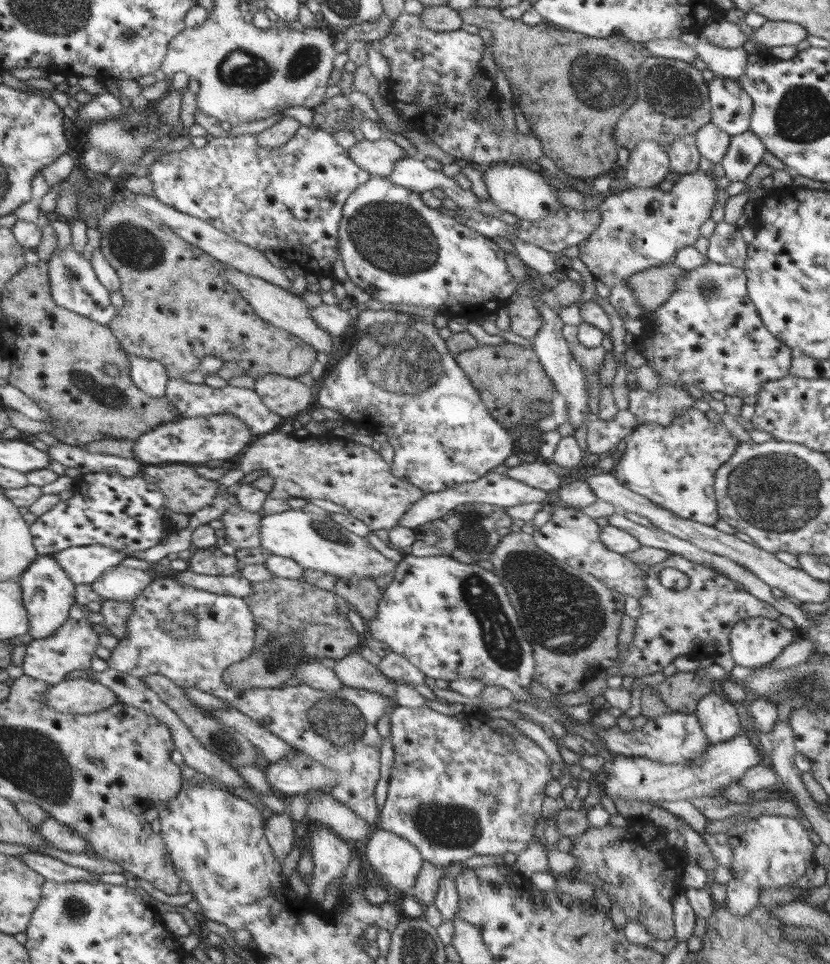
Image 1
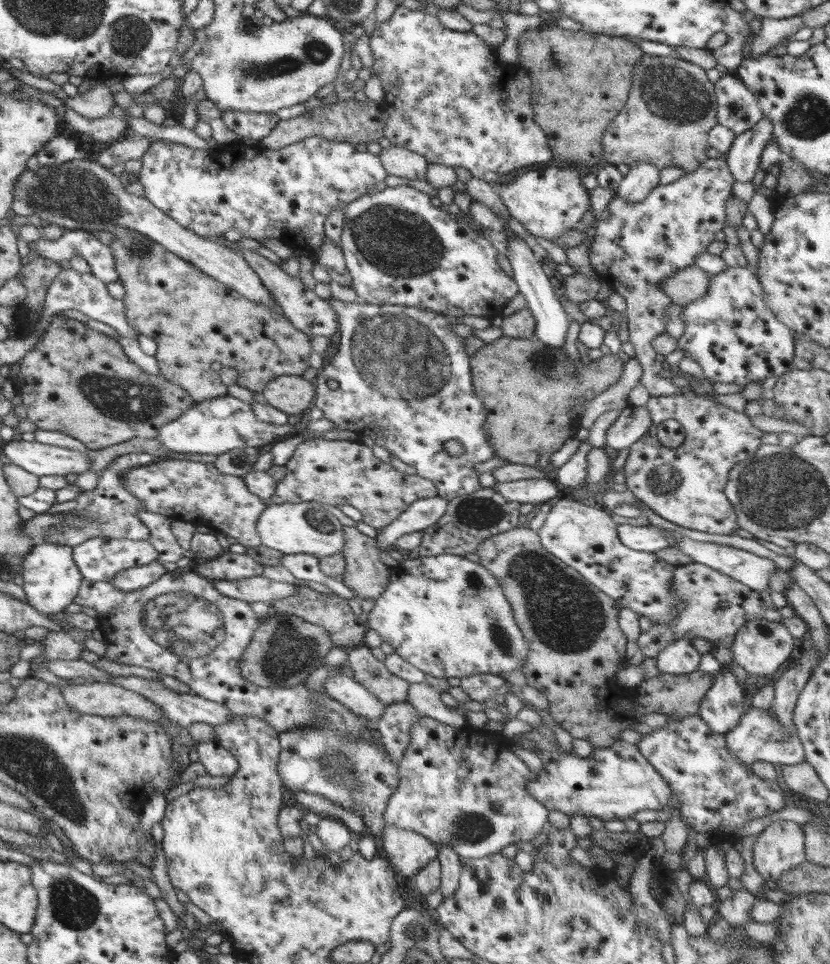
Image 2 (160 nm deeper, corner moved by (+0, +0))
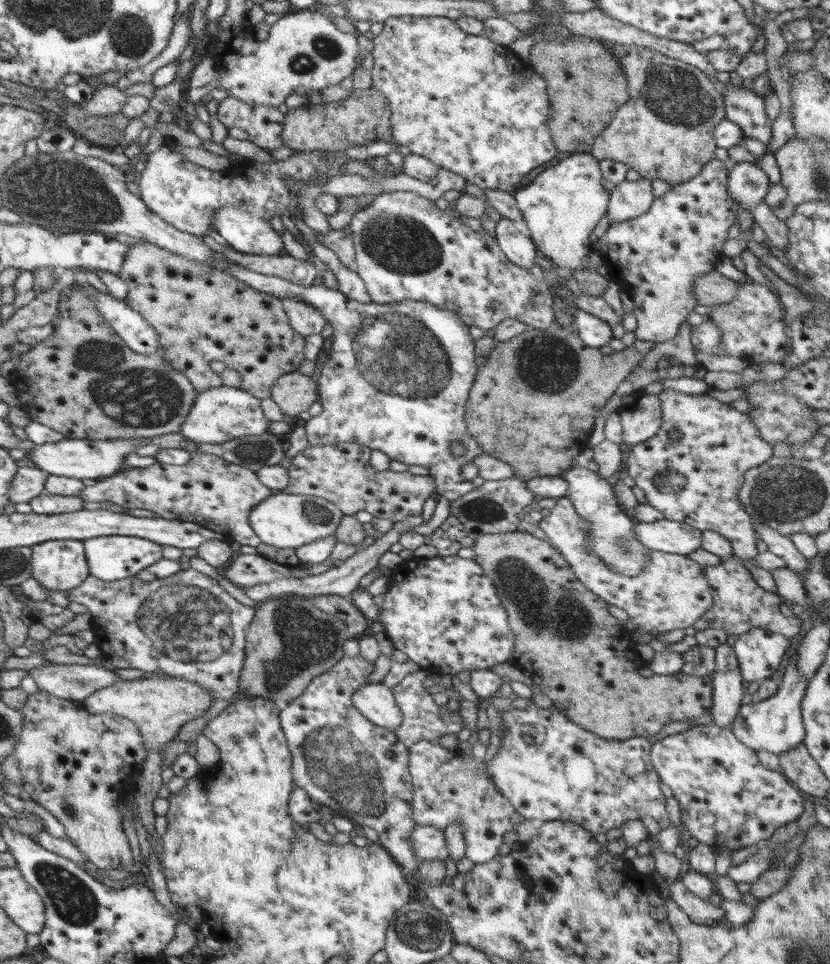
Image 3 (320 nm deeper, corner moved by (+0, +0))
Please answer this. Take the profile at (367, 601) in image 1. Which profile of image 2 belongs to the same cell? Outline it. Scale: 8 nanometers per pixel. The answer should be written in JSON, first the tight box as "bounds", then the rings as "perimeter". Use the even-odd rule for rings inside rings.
{"bounds":[340,526,389,600],"perimeter":[[[343,526],[346,569],[340,583],[354,591],[357,600],[377,599],[388,585],[389,567],[380,561],[376,538],[369,538],[352,526]]]}

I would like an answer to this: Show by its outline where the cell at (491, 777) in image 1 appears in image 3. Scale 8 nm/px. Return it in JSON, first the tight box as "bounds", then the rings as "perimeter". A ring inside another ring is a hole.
{"bounds":[408,740,527,864],"perimeter":[[[422,740],[410,745],[408,764],[413,789],[413,819],[418,825],[435,826],[441,831],[447,824],[460,823],[465,836],[465,856],[475,864],[487,863],[498,855],[504,834],[527,819],[516,812],[490,781],[487,762],[472,759],[466,746],[450,751],[439,745],[438,740]]]}

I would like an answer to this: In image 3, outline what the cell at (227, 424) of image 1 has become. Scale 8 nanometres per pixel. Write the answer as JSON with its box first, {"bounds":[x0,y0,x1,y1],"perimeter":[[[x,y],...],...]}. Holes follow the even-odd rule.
{"bounds":[180,385,270,445],"perimeter":[[[226,385],[198,392],[196,400],[181,424],[180,434],[199,445],[200,443],[218,444],[243,436],[258,436],[270,432],[270,421],[264,417],[260,399],[240,387]]]}

